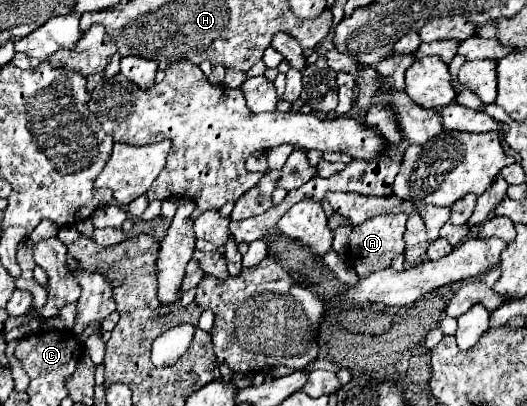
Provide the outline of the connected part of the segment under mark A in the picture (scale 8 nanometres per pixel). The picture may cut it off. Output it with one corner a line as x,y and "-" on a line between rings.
377,215
367,223
353,225
349,235
349,259
359,277
369,277
379,269
391,267
395,255
403,253
403,231
405,231
407,217
405,215

